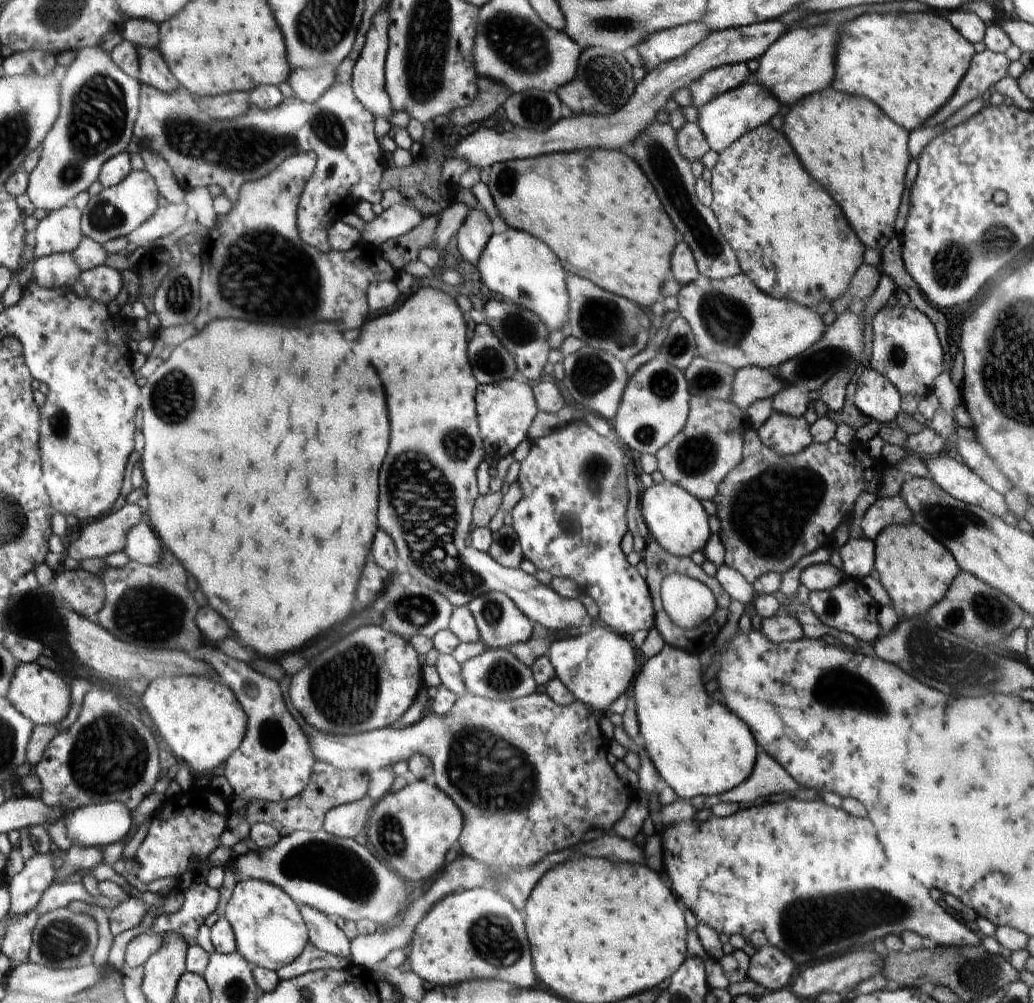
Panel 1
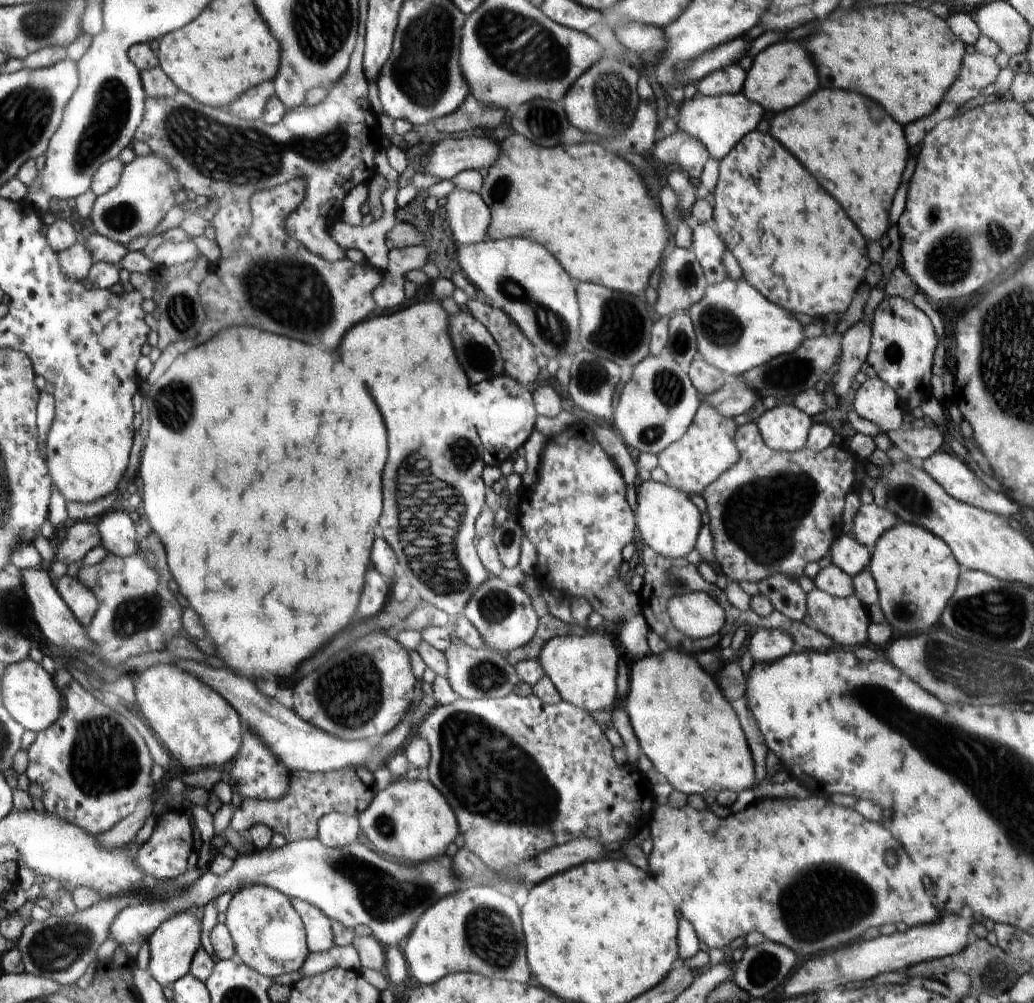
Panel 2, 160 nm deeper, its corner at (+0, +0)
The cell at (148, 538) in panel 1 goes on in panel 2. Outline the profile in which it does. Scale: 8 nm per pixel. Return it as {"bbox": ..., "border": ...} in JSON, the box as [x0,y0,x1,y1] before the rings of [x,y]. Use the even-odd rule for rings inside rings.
{"bbox":[98,506,141,557],"border":[[[124,506],[117,507],[115,511],[110,510],[100,520],[98,520],[99,529],[103,536],[103,546],[108,551],[118,555],[119,557],[131,557],[139,552],[141,540],[138,538],[138,528],[136,528],[136,522],[134,518],[130,516],[130,508]]]}

